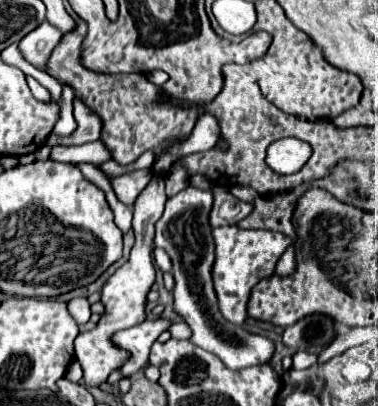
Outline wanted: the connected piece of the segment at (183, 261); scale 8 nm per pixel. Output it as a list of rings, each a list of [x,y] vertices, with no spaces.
[[[194,186],[184,188],[176,196],[168,198],[162,218],[156,222],[156,246],[166,250],[172,260],[174,286],[174,312],[190,326],[190,342],[206,352],[218,356],[226,368],[242,370],[250,366],[270,364],[274,356],[274,342],[266,336],[252,334],[238,324],[230,324],[218,310],[218,298],[214,296],[214,238],[208,222],[214,194],[210,190],[198,190]]]

